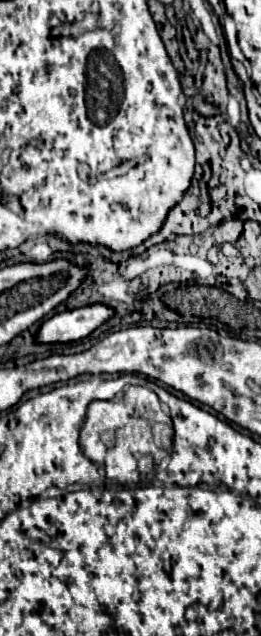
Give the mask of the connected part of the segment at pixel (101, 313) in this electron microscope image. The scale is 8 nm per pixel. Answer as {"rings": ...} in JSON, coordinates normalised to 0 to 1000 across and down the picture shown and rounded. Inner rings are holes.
{"rings":[[[398,476],[330,480],[307,486],[268,486],[215,492],[153,514],[138,533],[153,539],[261,539],[337,530],[360,517],[375,517],[398,505],[437,495],[437,486]]]}

